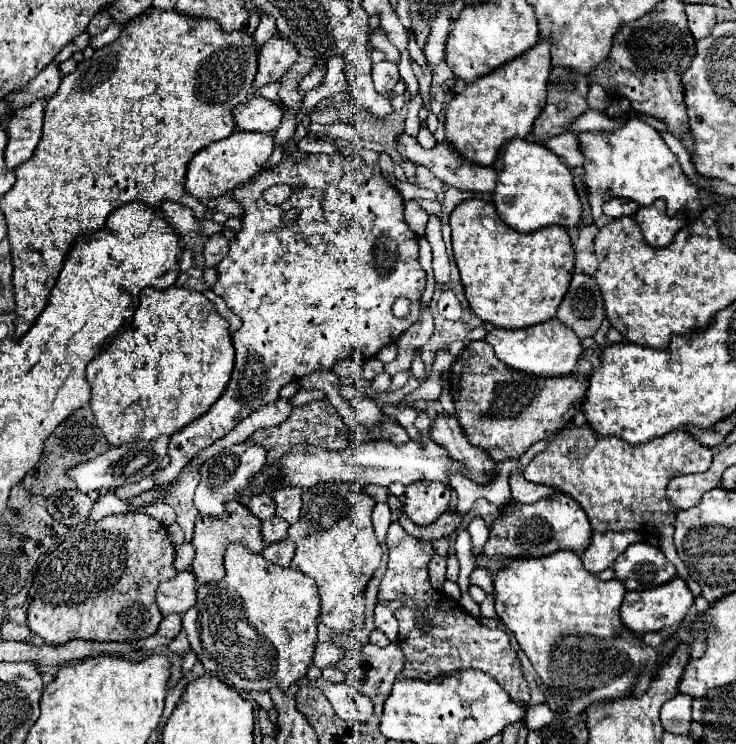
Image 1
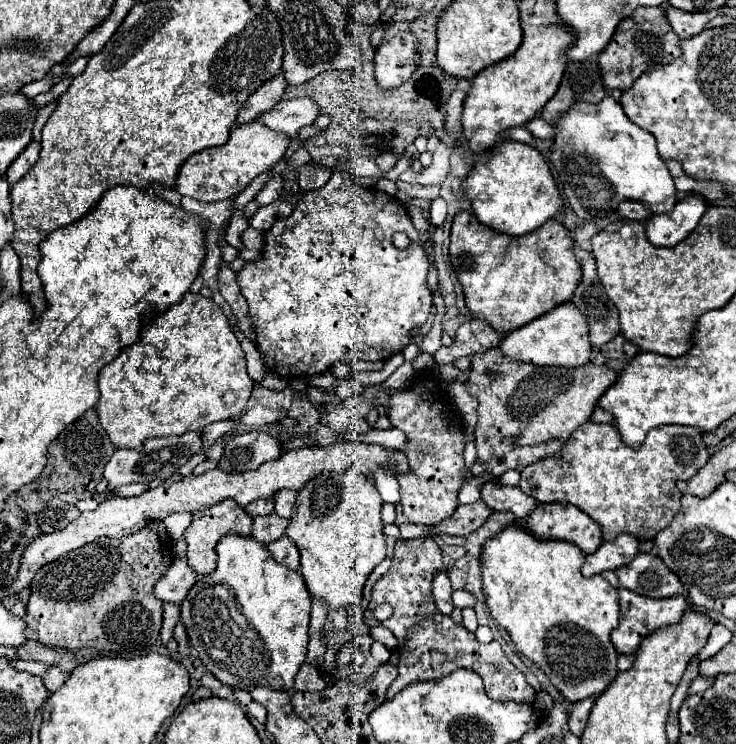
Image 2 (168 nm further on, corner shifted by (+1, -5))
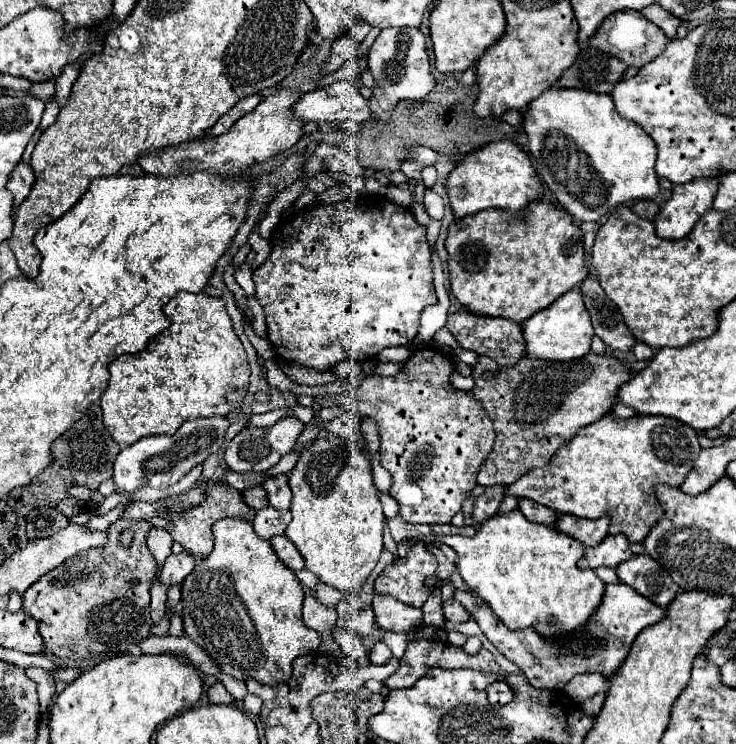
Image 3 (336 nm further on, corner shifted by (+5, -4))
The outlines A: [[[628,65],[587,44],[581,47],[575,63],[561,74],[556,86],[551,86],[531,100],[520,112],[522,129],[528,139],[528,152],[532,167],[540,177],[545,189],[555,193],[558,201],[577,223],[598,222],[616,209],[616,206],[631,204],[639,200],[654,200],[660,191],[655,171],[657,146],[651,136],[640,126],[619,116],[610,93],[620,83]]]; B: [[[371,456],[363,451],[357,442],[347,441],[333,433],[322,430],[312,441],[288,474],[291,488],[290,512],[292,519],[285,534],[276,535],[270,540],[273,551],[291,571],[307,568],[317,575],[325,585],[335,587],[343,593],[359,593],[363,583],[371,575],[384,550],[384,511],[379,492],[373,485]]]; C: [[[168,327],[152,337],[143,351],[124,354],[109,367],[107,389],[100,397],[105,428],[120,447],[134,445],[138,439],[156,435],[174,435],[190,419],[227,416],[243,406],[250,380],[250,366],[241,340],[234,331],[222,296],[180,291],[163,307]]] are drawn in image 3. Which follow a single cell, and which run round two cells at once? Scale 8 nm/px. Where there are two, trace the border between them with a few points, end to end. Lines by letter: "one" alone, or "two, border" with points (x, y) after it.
A: two, border (555, 86), (573, 86), (609, 94)
B: two, border (285, 534), (301, 555), (305, 567)
C: one

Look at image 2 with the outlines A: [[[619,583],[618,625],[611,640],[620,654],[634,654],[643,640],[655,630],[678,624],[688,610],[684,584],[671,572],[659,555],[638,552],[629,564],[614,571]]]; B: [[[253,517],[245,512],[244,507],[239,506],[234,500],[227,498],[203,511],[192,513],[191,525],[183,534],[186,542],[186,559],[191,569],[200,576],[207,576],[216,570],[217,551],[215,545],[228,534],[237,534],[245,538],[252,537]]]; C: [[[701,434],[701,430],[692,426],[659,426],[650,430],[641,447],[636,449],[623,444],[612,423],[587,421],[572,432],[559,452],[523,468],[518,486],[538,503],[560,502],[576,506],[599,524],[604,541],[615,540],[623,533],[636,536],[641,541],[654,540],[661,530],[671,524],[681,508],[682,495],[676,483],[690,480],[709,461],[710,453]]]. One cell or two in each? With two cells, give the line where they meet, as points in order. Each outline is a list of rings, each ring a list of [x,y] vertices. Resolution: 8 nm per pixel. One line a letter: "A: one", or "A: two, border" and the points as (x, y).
A: two, border (619, 588), (622, 587), (648, 597), (683, 595)
B: one
C: one

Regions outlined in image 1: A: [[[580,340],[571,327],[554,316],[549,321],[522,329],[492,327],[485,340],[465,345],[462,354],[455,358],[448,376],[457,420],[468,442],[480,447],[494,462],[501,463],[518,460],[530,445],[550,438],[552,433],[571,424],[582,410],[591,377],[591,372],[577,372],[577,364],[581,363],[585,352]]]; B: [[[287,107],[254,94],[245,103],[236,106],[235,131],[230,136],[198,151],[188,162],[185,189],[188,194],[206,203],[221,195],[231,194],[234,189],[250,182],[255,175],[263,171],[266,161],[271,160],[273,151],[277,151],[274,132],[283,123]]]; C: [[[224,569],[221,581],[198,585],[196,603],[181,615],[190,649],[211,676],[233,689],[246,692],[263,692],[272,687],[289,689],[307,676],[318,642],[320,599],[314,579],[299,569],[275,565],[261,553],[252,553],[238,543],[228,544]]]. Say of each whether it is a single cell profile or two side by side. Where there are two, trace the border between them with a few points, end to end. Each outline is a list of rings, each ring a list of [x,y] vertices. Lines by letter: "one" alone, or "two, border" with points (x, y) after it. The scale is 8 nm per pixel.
A: two, border (486, 339), (498, 358), (518, 370), (542, 375), (560, 375), (576, 372)
B: two, border (237, 128), (271, 131), (273, 133)
C: one

